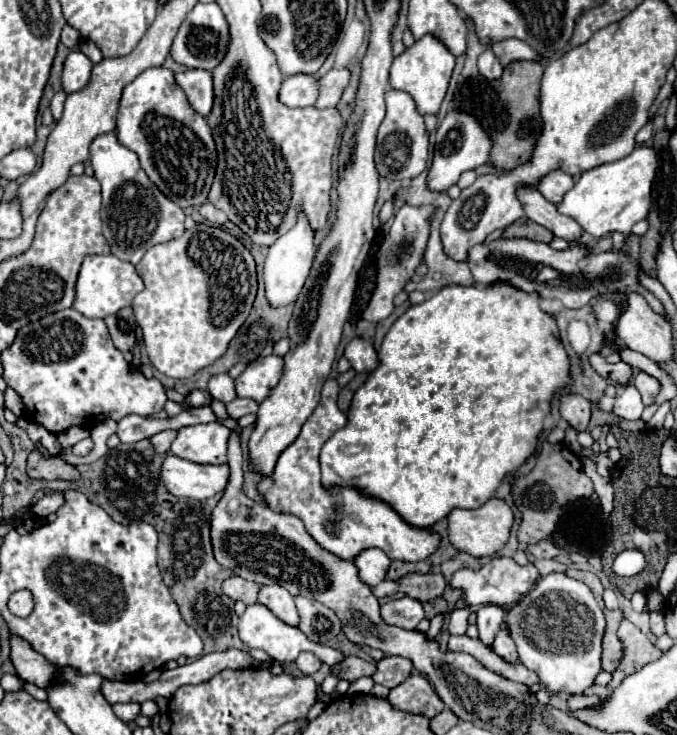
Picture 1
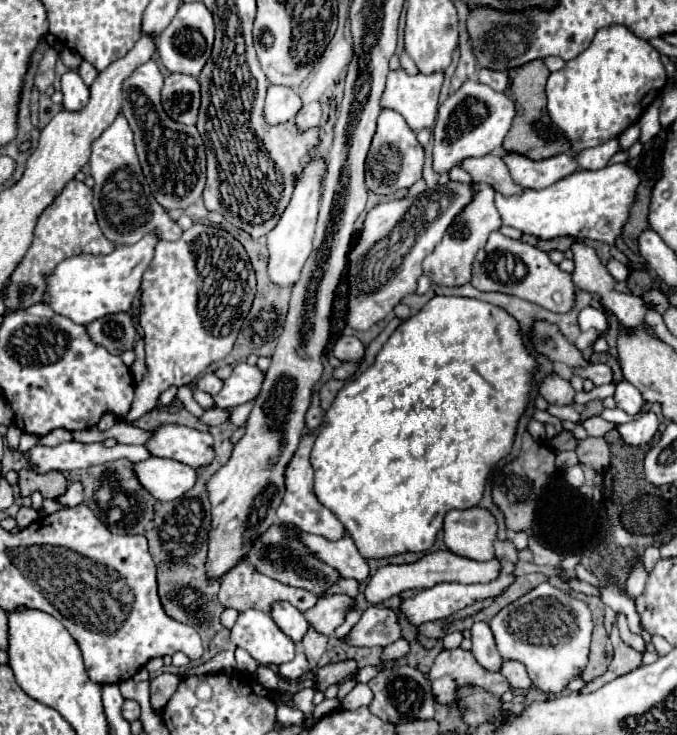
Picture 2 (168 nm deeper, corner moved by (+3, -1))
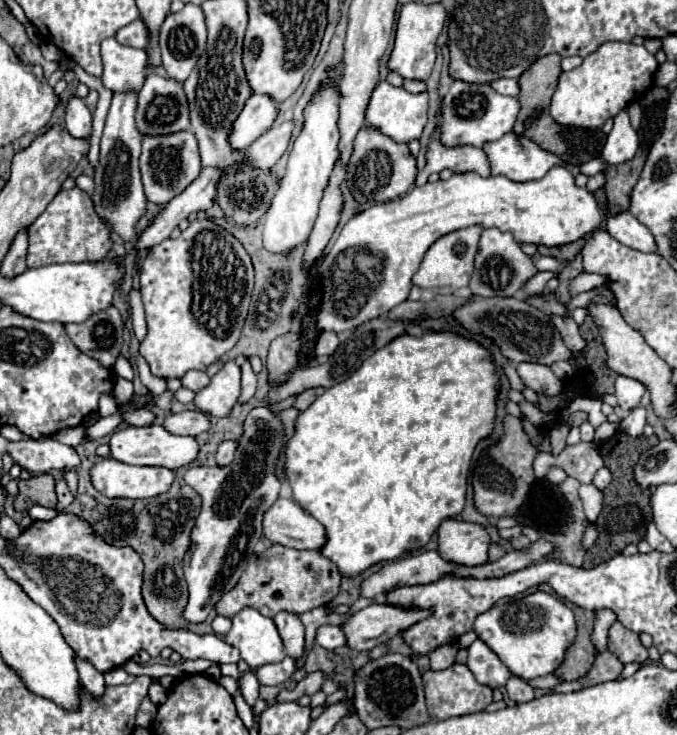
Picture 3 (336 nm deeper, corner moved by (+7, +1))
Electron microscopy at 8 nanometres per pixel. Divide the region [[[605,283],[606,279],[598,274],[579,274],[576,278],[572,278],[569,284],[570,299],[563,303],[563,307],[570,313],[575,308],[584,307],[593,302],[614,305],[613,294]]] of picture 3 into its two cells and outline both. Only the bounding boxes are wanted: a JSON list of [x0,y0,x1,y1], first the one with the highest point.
[[568,273,606,297],[563,284,615,313]]

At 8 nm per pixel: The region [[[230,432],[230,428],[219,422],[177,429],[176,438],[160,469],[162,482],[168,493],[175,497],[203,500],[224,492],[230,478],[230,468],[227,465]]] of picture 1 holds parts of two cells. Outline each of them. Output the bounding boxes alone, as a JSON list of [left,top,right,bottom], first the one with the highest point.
[[169,422,230,464],[160,454,229,500]]

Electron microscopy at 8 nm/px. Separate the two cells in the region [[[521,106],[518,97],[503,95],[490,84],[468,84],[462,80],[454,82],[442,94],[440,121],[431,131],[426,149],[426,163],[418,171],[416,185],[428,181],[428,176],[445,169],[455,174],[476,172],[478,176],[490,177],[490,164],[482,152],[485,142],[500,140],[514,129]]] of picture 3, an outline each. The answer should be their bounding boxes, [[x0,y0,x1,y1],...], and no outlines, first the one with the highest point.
[[440,82,521,148],[416,123,490,186]]

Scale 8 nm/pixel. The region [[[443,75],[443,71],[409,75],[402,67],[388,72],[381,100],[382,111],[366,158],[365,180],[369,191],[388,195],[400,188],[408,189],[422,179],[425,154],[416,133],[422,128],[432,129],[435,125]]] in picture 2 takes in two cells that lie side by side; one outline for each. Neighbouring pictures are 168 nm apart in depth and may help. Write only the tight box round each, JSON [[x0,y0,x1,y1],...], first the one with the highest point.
[[381,68,443,132],[365,108,425,195]]

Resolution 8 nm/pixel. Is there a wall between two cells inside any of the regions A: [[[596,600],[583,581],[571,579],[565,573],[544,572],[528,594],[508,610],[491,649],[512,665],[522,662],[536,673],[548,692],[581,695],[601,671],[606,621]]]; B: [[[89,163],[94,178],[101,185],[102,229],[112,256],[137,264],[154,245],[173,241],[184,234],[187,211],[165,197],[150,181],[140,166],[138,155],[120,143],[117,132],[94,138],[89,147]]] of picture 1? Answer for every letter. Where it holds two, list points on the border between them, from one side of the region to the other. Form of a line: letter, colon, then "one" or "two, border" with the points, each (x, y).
A: two, border (505, 621), (507, 633), (515, 644), (519, 661)
B: one

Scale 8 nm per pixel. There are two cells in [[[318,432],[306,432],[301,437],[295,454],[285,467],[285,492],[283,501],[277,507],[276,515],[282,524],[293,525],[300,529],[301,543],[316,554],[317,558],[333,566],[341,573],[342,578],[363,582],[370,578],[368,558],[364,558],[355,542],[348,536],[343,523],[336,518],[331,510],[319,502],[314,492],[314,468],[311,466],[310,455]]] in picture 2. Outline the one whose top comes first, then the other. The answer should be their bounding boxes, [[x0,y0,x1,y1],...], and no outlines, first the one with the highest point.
[[276,431,348,541],[300,531,370,583]]

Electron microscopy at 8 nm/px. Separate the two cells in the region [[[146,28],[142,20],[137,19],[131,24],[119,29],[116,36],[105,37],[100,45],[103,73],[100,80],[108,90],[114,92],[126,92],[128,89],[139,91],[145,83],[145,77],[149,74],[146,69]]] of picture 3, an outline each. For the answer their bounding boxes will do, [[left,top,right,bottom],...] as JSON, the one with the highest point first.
[[114,19,147,49],[100,37,149,91]]

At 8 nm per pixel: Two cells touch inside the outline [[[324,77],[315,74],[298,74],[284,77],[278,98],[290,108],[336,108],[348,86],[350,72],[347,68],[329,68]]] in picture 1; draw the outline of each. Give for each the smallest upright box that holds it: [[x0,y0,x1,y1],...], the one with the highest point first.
[[314,68,350,109],[278,74,319,108]]

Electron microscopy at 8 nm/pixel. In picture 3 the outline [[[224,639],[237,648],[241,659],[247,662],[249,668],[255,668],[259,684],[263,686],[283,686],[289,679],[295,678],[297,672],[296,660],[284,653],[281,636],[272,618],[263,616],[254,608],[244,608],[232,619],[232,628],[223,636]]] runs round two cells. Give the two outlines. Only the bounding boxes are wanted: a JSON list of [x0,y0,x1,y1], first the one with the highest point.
[[223,608,285,668],[255,655,296,686]]

